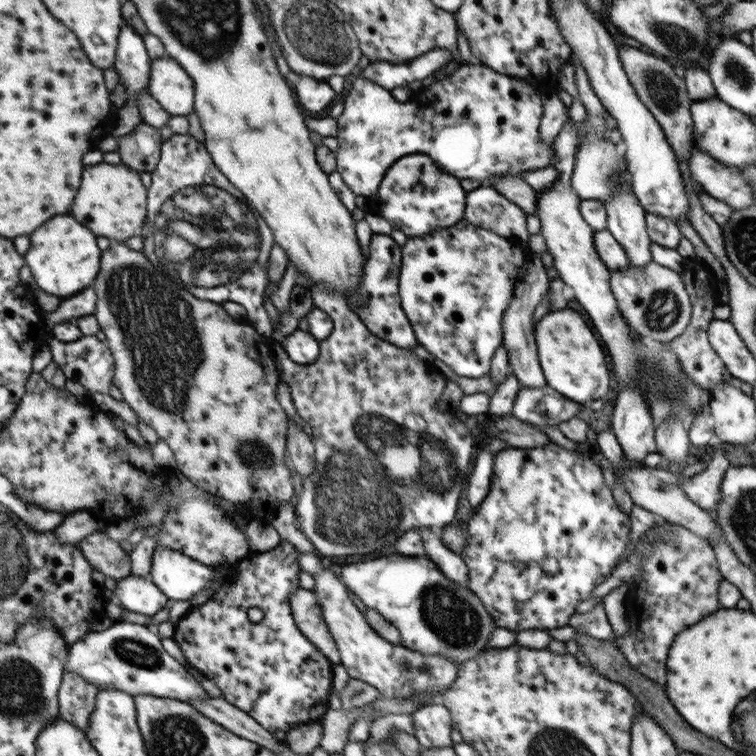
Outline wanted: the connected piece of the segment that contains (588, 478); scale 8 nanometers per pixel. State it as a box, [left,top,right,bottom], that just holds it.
[460,443,630,632]

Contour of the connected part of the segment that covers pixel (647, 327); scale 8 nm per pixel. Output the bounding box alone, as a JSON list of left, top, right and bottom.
[611,261,692,344]

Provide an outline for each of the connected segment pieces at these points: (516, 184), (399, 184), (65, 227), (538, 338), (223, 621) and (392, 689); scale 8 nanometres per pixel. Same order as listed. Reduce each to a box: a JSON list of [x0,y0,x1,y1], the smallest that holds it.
[[493,176,537,213],[371,154,466,238],[25,214,101,296],[535,307,610,405],[173,540,333,744],[312,569,460,699]]

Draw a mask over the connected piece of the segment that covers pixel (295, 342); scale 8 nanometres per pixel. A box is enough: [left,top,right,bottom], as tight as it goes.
[281,328,319,365]

